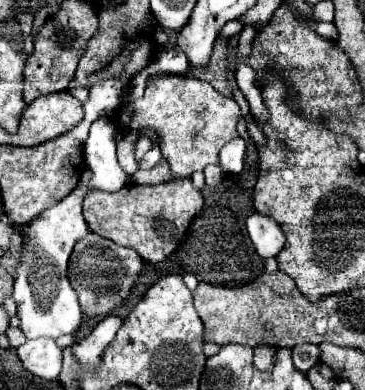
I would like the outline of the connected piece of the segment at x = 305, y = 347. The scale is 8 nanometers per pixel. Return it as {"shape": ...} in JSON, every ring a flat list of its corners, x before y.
{"shape":[[300,344,292,348,292,360,296,370,300,370,302,374,306,374,316,362,318,362,318,346,314,344]]}

